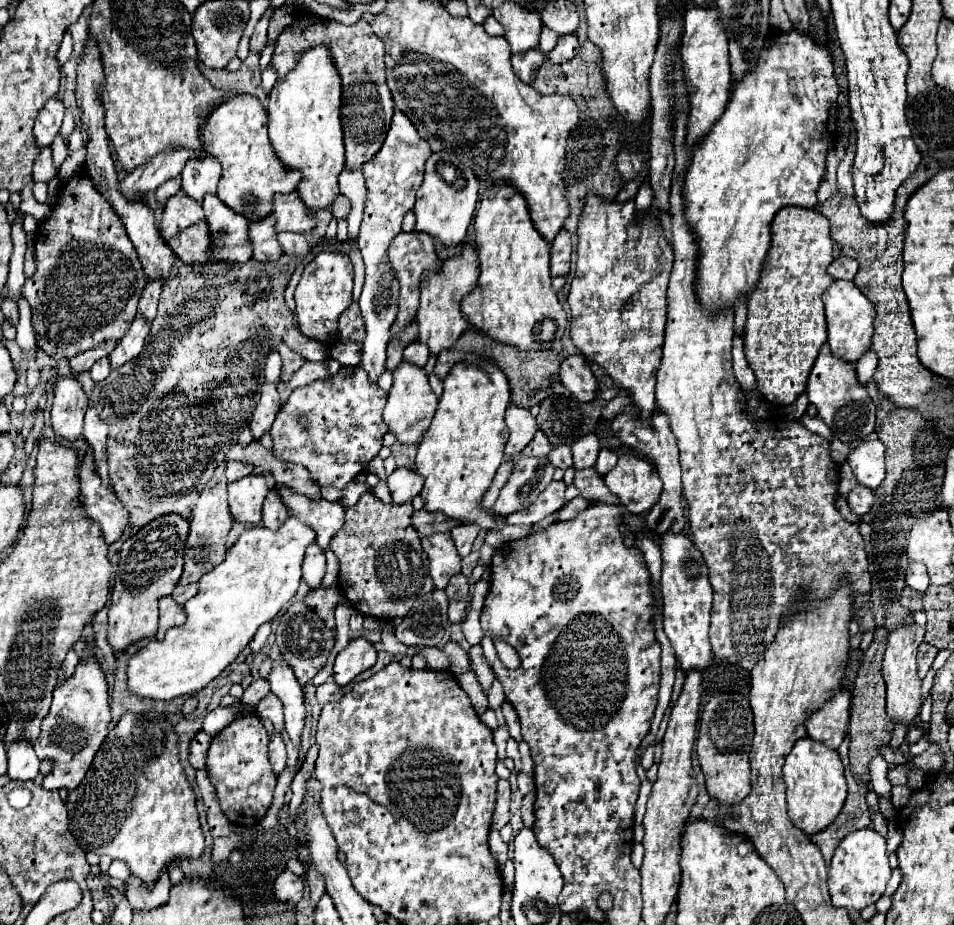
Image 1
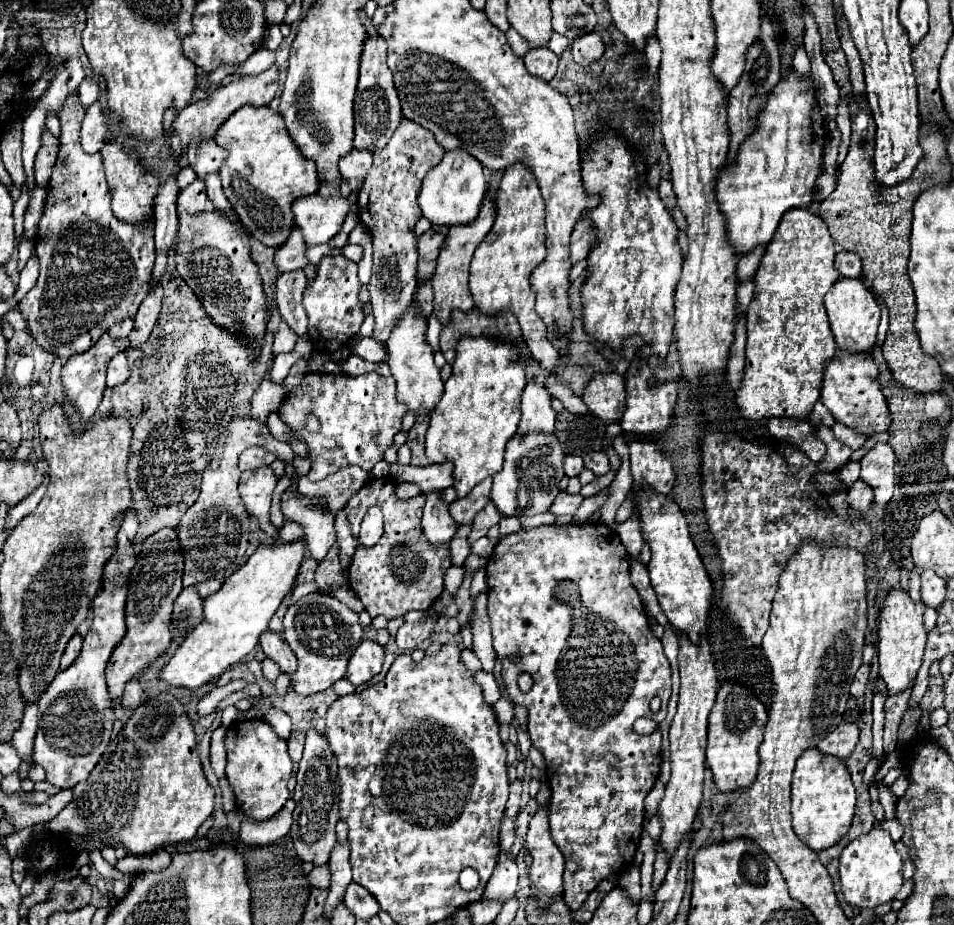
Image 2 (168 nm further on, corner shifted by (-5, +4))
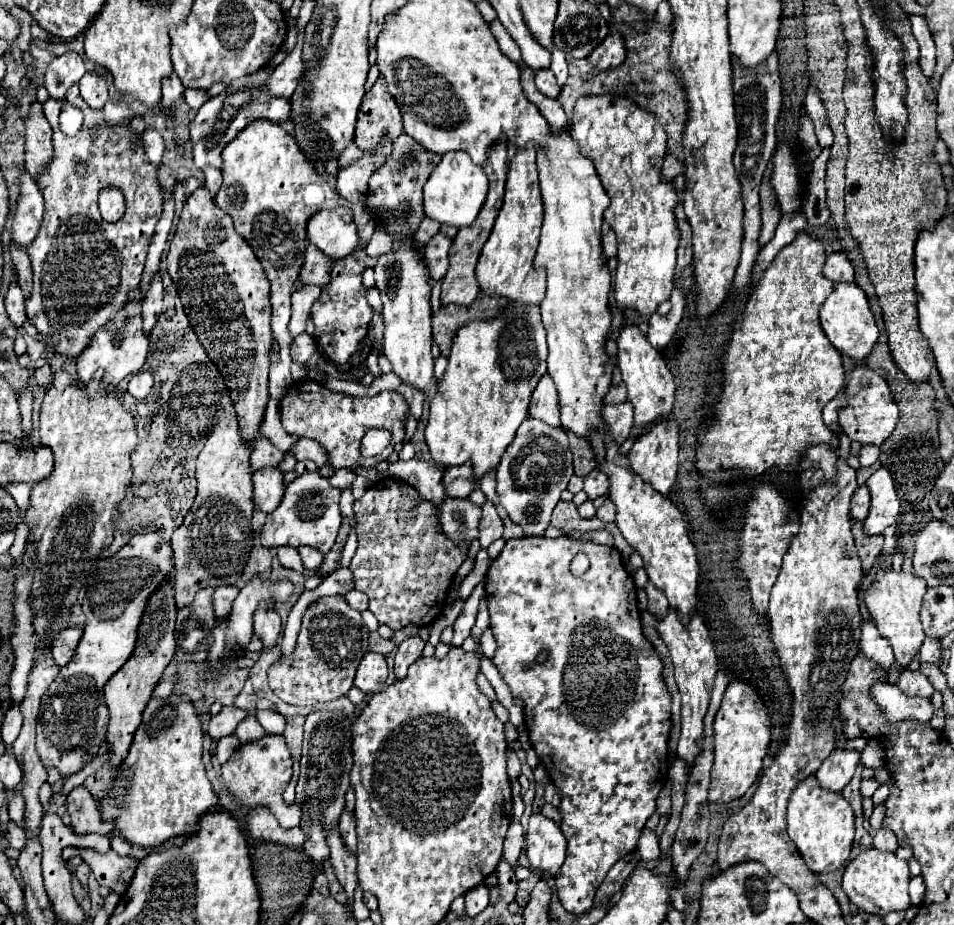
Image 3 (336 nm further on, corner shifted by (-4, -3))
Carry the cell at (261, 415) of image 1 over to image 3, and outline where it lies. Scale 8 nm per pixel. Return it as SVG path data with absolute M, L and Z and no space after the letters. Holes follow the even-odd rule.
M298 439L298 441L290 447L288 455L294 455L298 461L310 459L310 461L314 461L318 467L326 465L326 453L324 453L322 445L318 445L318 443L312 441L312 439Z

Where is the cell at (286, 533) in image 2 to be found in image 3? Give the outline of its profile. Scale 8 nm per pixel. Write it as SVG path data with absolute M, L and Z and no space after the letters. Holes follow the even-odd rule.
M306 545L298 547L298 553L300 553L302 561L304 561L304 567L308 567L308 569L318 569L320 563L322 563L322 559L324 559L324 555L318 549L306 547Z

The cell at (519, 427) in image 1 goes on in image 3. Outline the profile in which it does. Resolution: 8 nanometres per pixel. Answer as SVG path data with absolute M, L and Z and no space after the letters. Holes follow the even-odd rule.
M546 373L534 393L532 393L532 399L530 399L530 407L528 407L528 415L530 417L536 417L552 427L560 427L560 405L558 405L558 391L554 387L554 381L552 377Z

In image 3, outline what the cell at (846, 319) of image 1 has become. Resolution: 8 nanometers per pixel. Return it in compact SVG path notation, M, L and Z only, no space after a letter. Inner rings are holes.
M838 283L830 297L824 301L820 309L820 323L830 339L830 343L842 353L852 357L854 361L862 361L872 351L876 339L878 339L878 327L874 321L874 315L868 305L866 293L856 283Z

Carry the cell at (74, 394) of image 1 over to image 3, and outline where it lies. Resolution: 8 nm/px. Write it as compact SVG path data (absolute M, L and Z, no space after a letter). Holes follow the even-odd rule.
M140 291L130 295L132 301L130 305L120 311L110 325L106 325L104 329L98 329L88 345L88 349L76 359L76 371L78 371L78 383L80 385L88 385L92 381L92 375L98 369L104 369L104 381L100 381L106 389L116 387L126 375L138 373L146 361L148 355L148 337L142 333L142 317L140 317L140 307L136 305L136 301L140 299Z

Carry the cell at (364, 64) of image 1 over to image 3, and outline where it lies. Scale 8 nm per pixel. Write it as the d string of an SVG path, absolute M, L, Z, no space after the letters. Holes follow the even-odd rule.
M384 77L366 91L356 123L354 143L362 151L372 151L376 145L382 145L384 139L394 141L402 133L402 115L384 85Z

